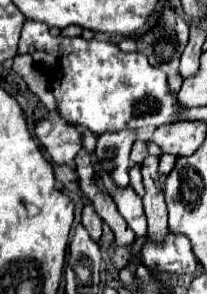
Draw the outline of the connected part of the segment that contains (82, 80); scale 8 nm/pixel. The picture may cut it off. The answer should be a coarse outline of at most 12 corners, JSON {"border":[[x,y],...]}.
{"border":[[27,19],[17,53],[47,75],[59,115],[95,135],[181,119],[139,51],[53,37]]}

